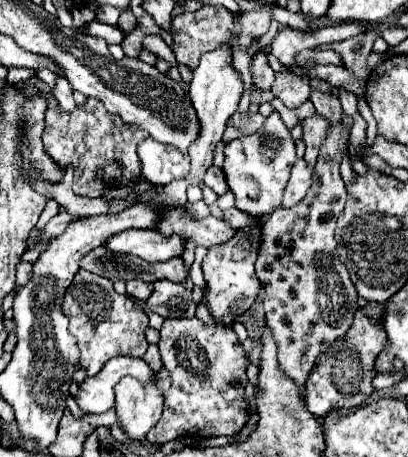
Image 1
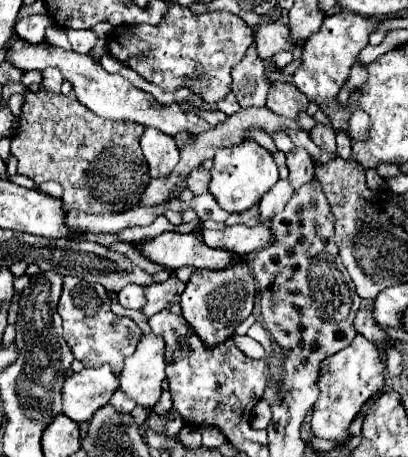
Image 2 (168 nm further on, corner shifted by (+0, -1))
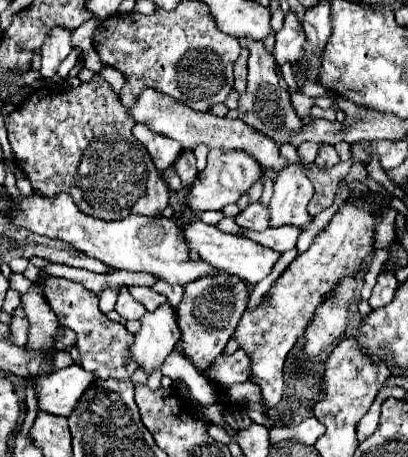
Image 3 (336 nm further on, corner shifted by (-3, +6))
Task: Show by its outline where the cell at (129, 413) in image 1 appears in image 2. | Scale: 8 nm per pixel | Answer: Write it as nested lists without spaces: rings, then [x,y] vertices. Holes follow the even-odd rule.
[[[143,334],[133,356],[125,360],[125,368],[119,376],[121,390],[125,390],[139,406],[153,408],[161,396],[161,384],[165,380],[165,340],[155,334]]]

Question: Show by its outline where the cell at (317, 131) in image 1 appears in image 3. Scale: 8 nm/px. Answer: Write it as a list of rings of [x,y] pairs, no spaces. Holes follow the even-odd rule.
[[[302,163],[286,165],[274,183],[274,195],[270,201],[270,227],[296,225],[306,227],[312,223],[312,215],[306,211],[308,201],[314,195],[314,187],[306,175]]]

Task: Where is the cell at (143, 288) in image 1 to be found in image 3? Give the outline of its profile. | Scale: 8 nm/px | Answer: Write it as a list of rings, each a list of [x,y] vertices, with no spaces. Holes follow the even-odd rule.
[[[120,287],[116,311],[120,313],[122,319],[140,319],[140,317],[146,313],[144,305],[142,305],[140,301],[136,301],[136,299],[130,295],[128,287]]]

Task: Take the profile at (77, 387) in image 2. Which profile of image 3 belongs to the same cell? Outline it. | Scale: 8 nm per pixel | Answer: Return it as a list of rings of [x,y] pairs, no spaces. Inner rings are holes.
[[[70,365],[66,369],[58,369],[48,377],[42,377],[38,381],[36,393],[38,393],[38,407],[40,411],[52,413],[52,415],[64,415],[70,417],[76,409],[80,397],[96,385],[98,377],[80,365]]]

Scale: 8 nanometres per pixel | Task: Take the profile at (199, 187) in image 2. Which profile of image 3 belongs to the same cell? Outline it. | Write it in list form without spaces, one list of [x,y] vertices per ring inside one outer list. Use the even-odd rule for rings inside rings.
[[[182,155],[182,157],[178,157],[178,161],[176,161],[176,171],[178,171],[178,177],[182,179],[182,183],[188,185],[188,187],[192,187],[192,183],[194,183],[196,177],[198,177],[198,169],[196,169],[196,165],[194,165],[192,155]]]

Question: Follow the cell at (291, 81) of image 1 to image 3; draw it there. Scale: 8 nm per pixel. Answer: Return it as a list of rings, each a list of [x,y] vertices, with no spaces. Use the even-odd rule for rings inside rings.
[[[296,91],[296,93],[290,95],[290,99],[292,99],[292,105],[294,105],[294,109],[296,109],[296,113],[298,113],[300,119],[304,119],[304,117],[310,115],[310,109],[314,105],[314,99],[312,97],[306,97],[304,93]]]

